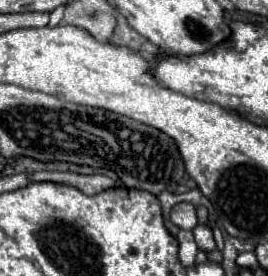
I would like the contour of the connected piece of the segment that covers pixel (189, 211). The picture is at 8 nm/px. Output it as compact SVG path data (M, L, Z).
M178 203L172 207L170 211L170 221L186 231L192 231L194 225L198 225L198 215L196 215L196 207L192 203Z

